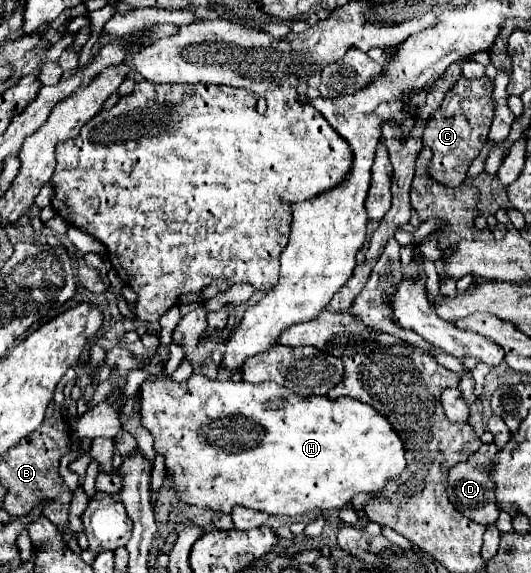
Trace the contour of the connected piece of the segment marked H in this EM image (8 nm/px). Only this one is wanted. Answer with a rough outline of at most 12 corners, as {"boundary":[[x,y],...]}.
{"boundary":[[143,382],[179,500],[297,516],[405,470],[387,418],[277,382]]}

